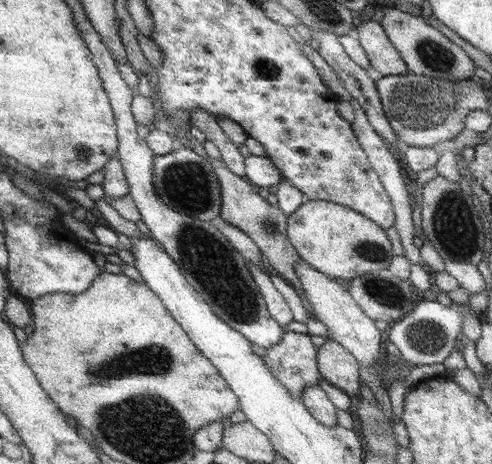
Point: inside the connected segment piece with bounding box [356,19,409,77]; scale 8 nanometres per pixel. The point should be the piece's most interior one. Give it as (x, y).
(383, 56)

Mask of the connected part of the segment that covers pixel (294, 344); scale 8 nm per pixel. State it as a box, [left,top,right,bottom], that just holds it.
[264,331,321,400]

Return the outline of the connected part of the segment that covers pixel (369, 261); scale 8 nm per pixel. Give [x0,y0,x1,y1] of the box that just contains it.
[288,199,393,279]

